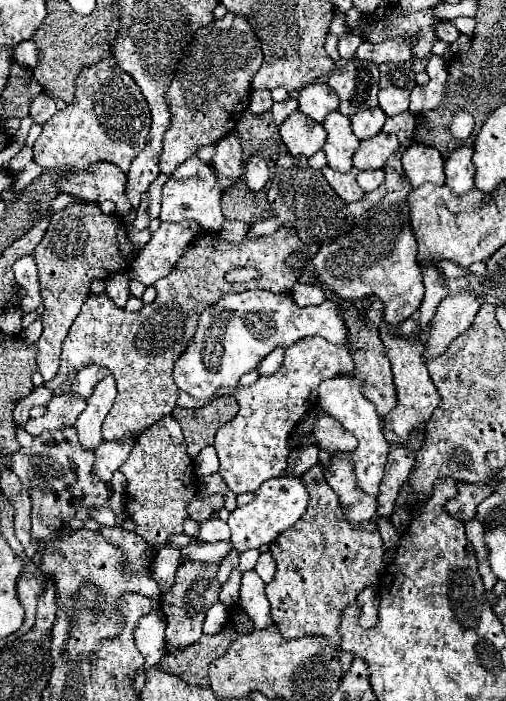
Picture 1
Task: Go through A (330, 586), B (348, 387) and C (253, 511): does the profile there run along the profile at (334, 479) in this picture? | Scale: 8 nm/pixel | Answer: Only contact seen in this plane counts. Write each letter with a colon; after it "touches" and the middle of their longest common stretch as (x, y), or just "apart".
A: touches (339, 503)
B: touches (356, 478)
C: apart

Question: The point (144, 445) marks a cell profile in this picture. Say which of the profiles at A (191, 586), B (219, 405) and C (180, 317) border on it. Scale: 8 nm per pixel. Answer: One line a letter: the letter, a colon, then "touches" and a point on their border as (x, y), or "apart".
A: apart
B: touches (183, 437)
C: touches (151, 425)

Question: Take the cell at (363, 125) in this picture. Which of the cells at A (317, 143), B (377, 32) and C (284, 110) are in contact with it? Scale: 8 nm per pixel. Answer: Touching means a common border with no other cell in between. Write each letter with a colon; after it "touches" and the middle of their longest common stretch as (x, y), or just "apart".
A: apart
B: apart
C: apart

